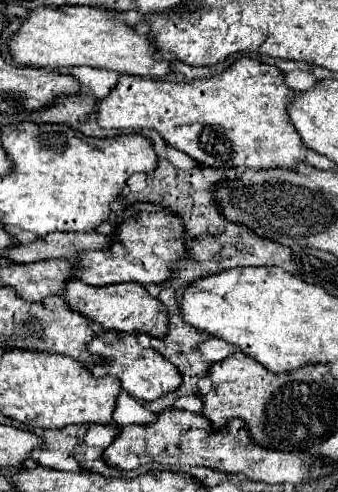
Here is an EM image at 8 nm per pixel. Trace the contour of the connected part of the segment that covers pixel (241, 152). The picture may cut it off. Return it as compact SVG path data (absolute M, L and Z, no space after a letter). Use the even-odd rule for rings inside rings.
M239 58L221 74L195 78L191 82L169 82L169 80L145 80L141 76L119 76L117 86L95 104L97 108L97 122L101 128L119 128L129 132L139 132L143 128L155 130L161 138L175 146L177 150L189 154L203 166L213 168L235 168L235 166L249 166L249 168L297 168L303 162L305 146L295 132L293 124L287 116L287 102L289 102L289 88L283 82L283 72L275 66L261 64L253 58Z

